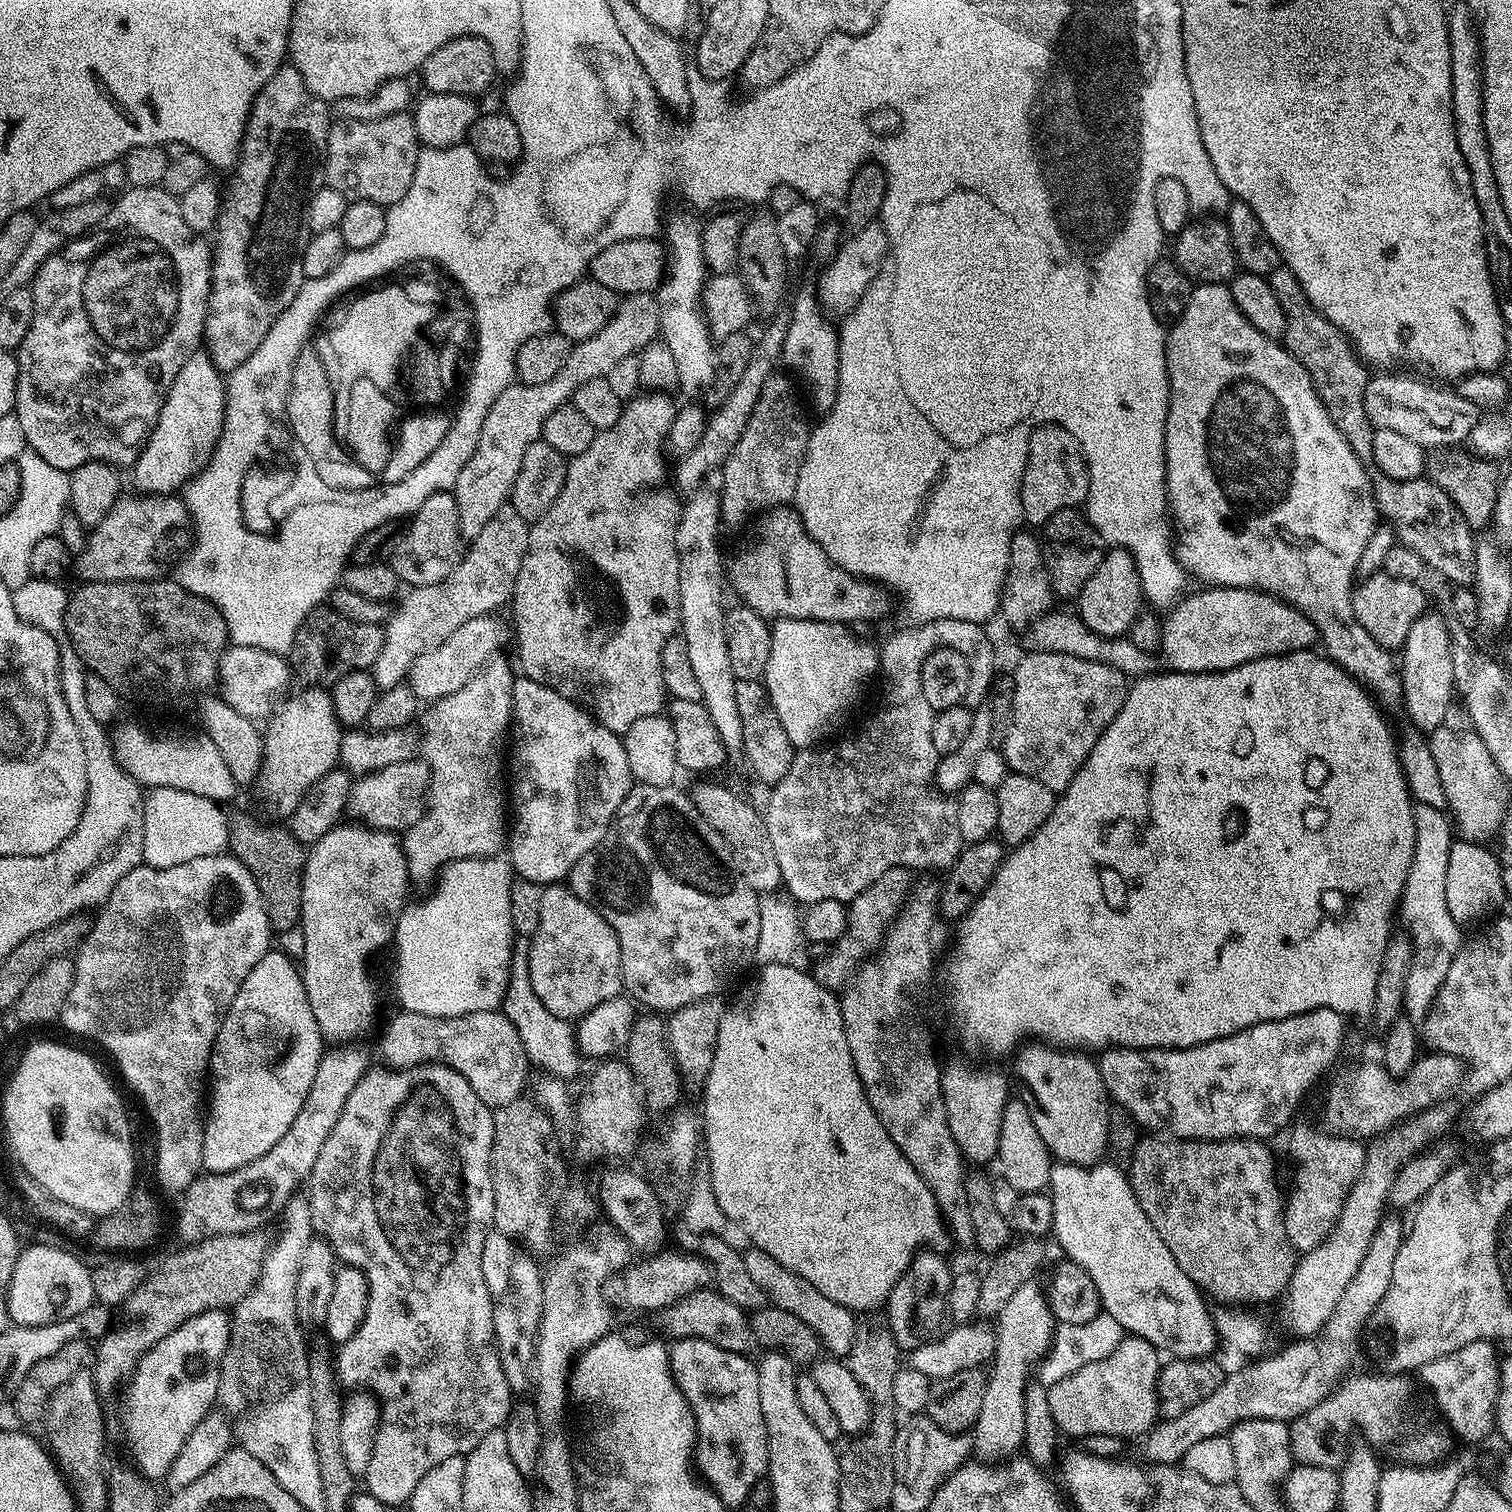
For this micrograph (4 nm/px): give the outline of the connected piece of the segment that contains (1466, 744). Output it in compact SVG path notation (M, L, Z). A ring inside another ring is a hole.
M1441 726L1427 733L1430 753L1437 763L1438 774L1441 775L1441 784L1447 792L1447 807L1456 811L1456 820L1460 824L1468 824L1469 841L1488 842L1488 839L1495 837L1500 831L1500 824L1504 821L1504 788L1502 777L1494 758L1490 758L1490 750L1486 750L1486 742L1478 738L1478 734L1471 730L1455 732L1449 726Z

